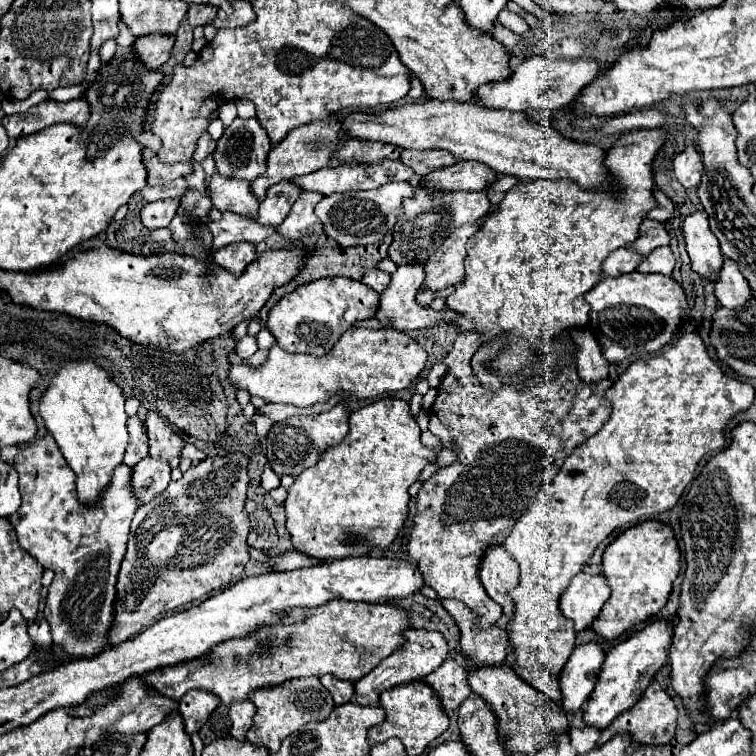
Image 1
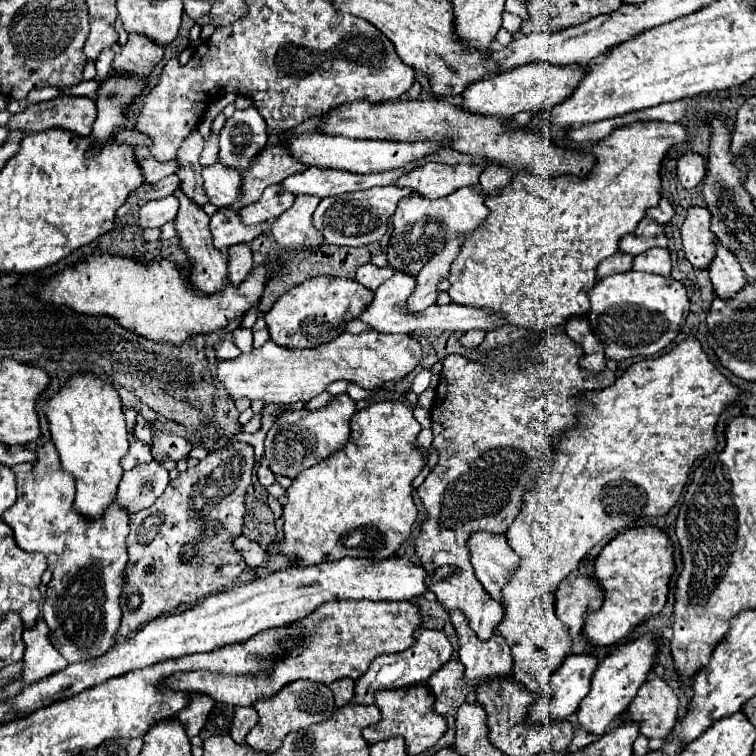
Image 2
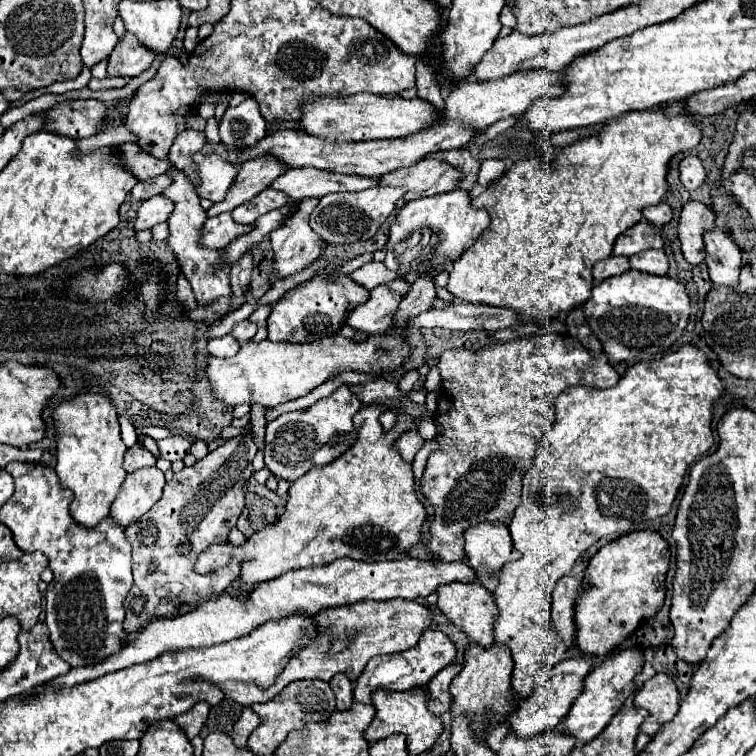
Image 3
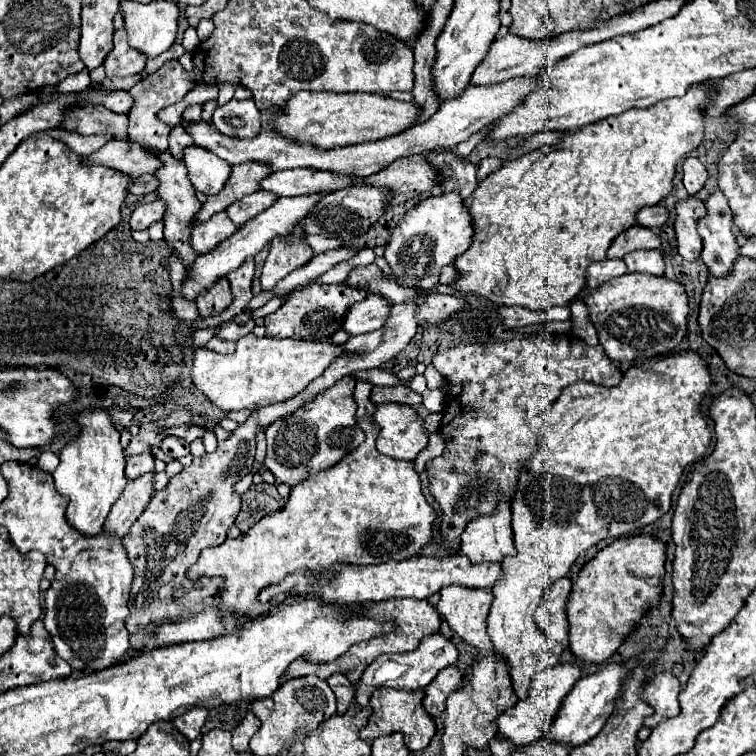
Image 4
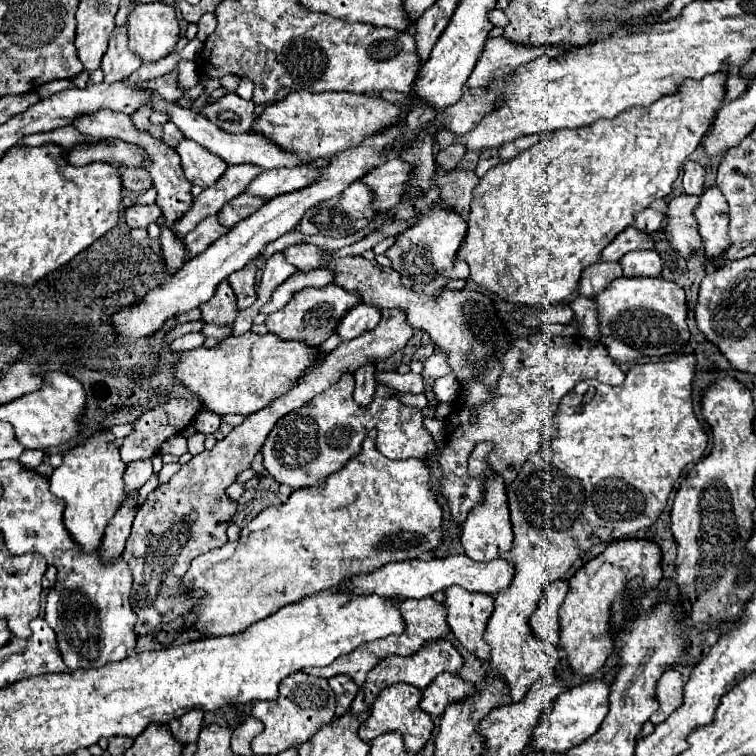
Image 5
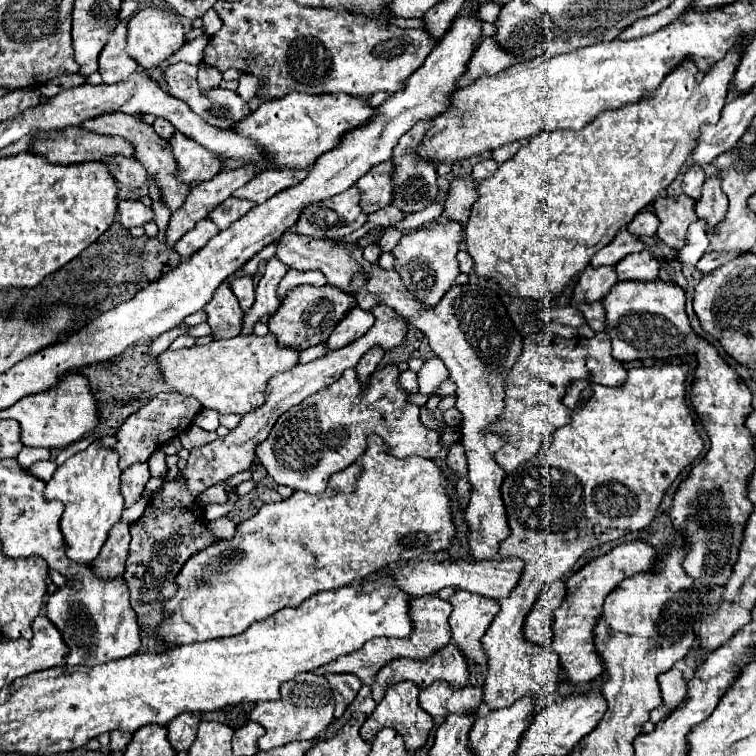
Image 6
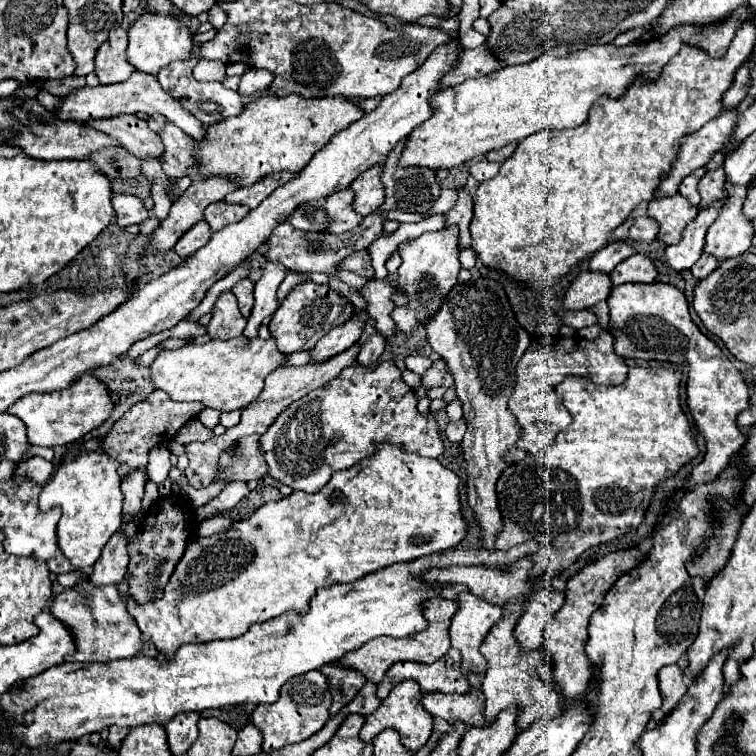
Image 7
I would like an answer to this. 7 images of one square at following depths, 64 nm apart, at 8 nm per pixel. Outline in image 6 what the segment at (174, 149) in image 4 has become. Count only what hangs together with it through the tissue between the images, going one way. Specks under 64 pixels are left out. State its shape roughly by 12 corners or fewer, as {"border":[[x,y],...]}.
{"border":[[156,118],[152,124],[154,132],[162,138],[170,138],[174,126],[164,120]]}

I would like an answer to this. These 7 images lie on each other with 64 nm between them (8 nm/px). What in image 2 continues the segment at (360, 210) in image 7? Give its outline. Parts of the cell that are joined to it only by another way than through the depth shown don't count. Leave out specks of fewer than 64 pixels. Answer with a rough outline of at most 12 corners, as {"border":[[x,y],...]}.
{"border":[[482,164],[416,166],[396,186],[442,198],[478,184]]}

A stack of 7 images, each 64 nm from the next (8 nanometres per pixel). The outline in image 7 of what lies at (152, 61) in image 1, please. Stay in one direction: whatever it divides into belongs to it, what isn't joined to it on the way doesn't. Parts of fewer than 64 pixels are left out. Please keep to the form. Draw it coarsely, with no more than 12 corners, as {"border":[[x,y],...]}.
{"border":[[124,28],[98,48],[94,74],[100,84],[128,80],[136,70],[126,60]]}

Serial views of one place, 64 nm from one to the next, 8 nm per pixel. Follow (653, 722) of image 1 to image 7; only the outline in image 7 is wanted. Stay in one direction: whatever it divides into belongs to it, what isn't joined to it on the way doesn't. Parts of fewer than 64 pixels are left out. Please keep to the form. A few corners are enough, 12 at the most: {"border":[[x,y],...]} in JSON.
{"border":[[678,664],[658,672],[664,704],[652,714],[662,722],[686,694]]}

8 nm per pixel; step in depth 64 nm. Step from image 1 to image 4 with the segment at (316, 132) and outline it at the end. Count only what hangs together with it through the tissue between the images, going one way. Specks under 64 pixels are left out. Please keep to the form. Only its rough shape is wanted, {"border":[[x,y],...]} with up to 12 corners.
{"border":[[258,162],[232,166],[228,184],[206,196],[192,226],[258,190],[272,168]]}

